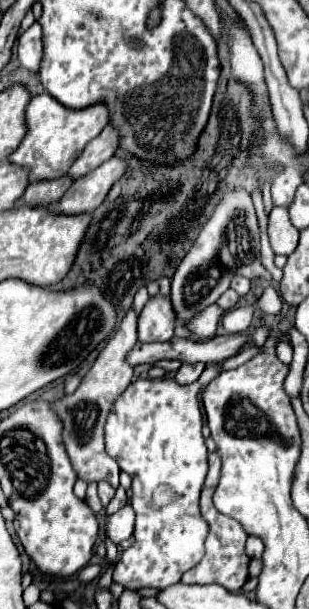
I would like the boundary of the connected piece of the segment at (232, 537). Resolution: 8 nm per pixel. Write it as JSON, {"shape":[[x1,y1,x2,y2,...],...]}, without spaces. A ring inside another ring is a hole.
{"shape":[[209,452,209,474,205,478,205,486,201,492,201,512,203,512,203,518,209,522,209,534,205,540,205,556,193,570,183,574,181,582,221,584,227,590,239,592,243,588,243,584,247,582,247,574,249,574,249,556,245,554,247,532,243,530,243,526,237,520,221,514,213,506,213,492,215,492,215,486,219,484,219,472,221,472,221,456,219,456,219,452]]}

